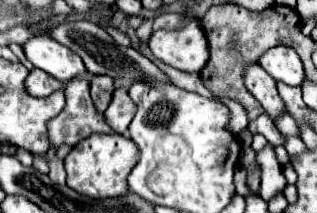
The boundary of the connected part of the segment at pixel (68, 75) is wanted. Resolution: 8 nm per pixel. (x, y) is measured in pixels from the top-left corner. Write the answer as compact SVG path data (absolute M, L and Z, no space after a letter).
M47 34L33 36L23 46L23 50L35 68L51 74L59 82L69 82L75 78L89 76L87 68L83 66L83 60L79 56L75 56L67 46L55 42Z

